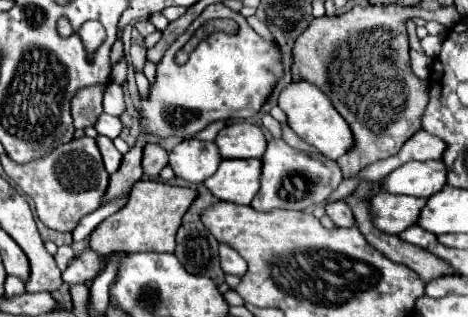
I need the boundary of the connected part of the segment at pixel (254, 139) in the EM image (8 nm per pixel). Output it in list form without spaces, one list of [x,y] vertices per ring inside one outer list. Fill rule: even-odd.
[[[250,122],[230,124],[216,136],[216,146],[222,158],[262,158],[266,150],[266,136],[260,126]]]

